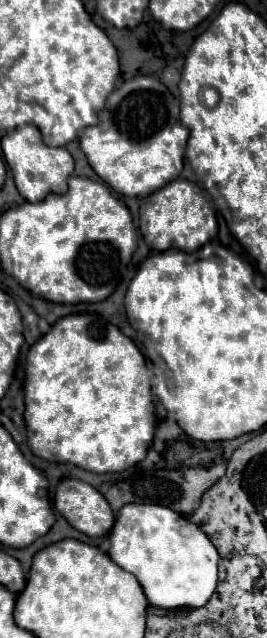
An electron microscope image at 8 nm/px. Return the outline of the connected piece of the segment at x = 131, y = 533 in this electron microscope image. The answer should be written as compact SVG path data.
M126 504L116 518L116 524L110 532L110 550L108 556L126 572L134 574L144 588L144 594L152 606L158 608L200 608L216 592L218 584L218 560L220 554L210 542L210 538L186 516L160 506L160 504Z

